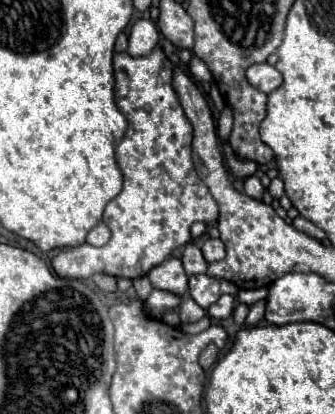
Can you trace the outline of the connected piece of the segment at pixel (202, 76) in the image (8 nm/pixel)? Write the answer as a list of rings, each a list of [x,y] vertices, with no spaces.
[[[197,56],[191,60],[191,74],[193,74],[193,78],[199,80],[199,82],[209,82],[209,80],[213,78],[211,72],[209,72],[209,68],[205,66],[205,62],[199,60]]]

